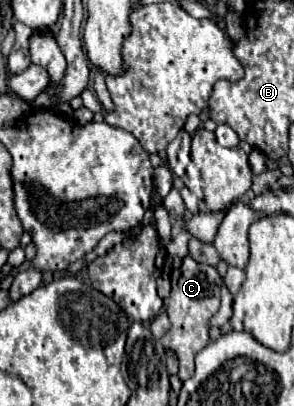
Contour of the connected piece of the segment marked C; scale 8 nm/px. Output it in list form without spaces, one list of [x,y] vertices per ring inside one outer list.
[[[185,257],[181,267],[171,275],[171,295],[167,299],[167,315],[171,321],[169,331],[159,339],[163,347],[175,351],[179,359],[179,379],[187,381],[193,371],[195,355],[209,343],[209,317],[219,311],[221,297],[221,277],[215,267],[207,263],[197,263],[193,257]]]

